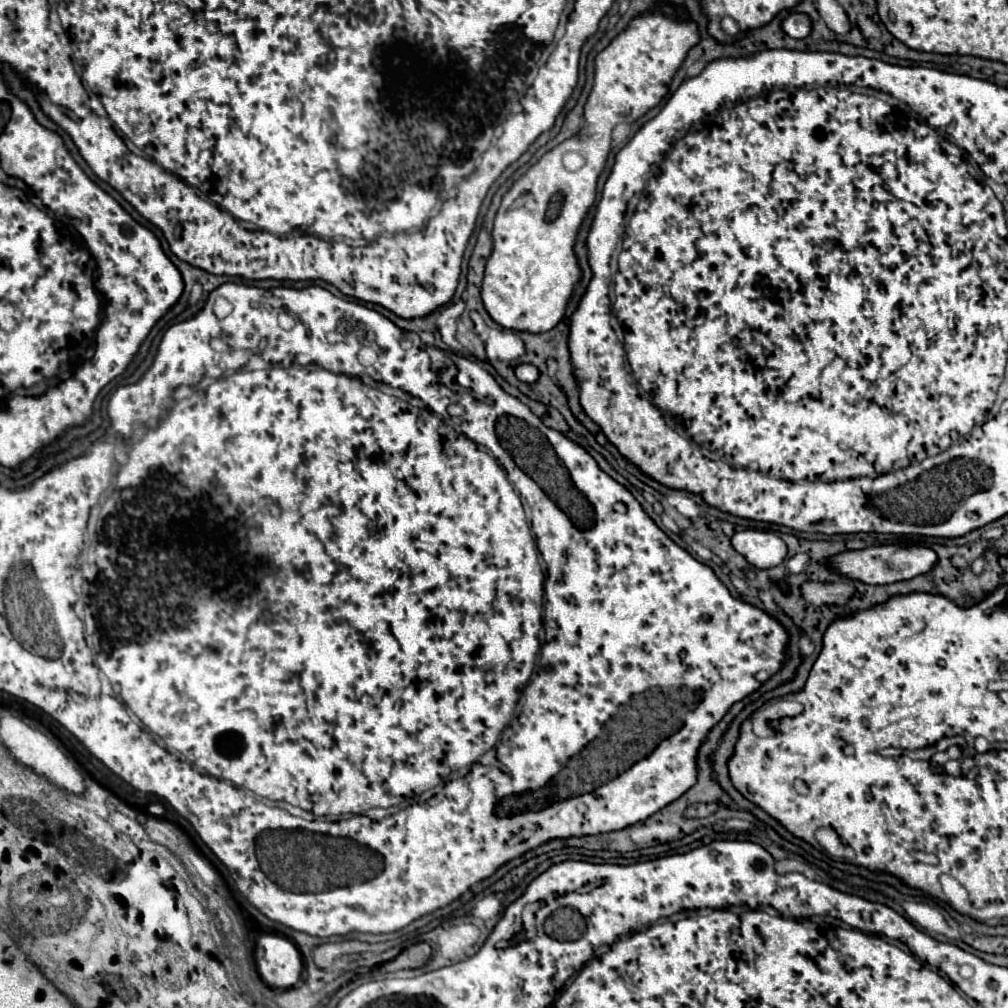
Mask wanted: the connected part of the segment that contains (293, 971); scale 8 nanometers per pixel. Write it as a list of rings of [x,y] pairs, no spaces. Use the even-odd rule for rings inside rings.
[[[262,934],[256,942],[256,968],[272,988],[292,988],[302,974],[302,956],[292,940],[278,934]]]

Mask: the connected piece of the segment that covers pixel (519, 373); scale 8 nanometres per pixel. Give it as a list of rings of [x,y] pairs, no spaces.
[[[518,364],[518,366],[514,368],[514,374],[516,374],[518,380],[532,384],[532,382],[538,380],[538,374],[540,374],[540,372],[538,372],[538,368],[532,364]]]

